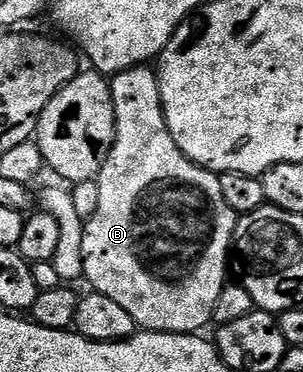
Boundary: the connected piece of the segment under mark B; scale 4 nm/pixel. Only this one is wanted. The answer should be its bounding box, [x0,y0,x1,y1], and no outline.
[82,63,238,333]

